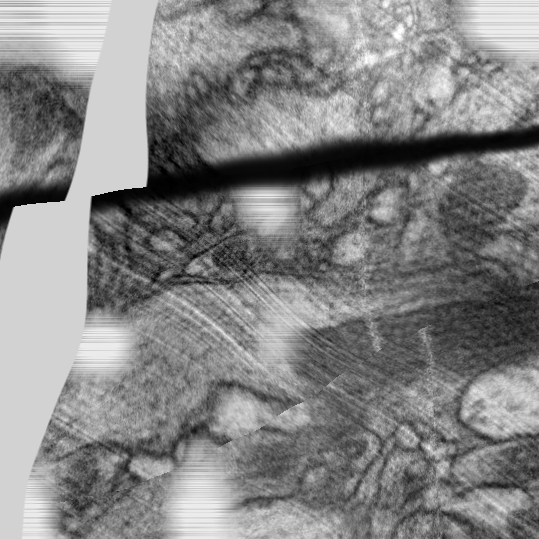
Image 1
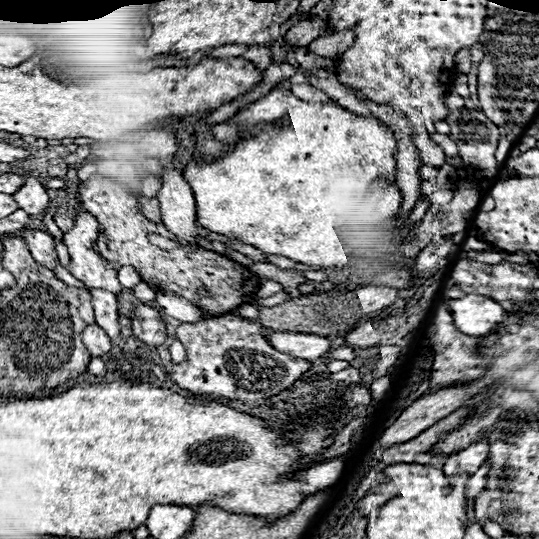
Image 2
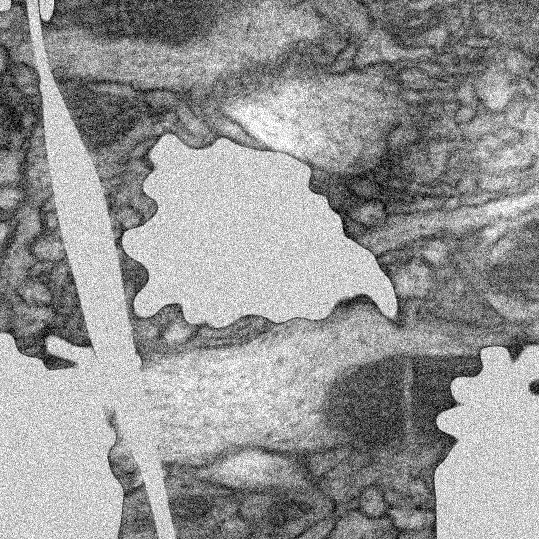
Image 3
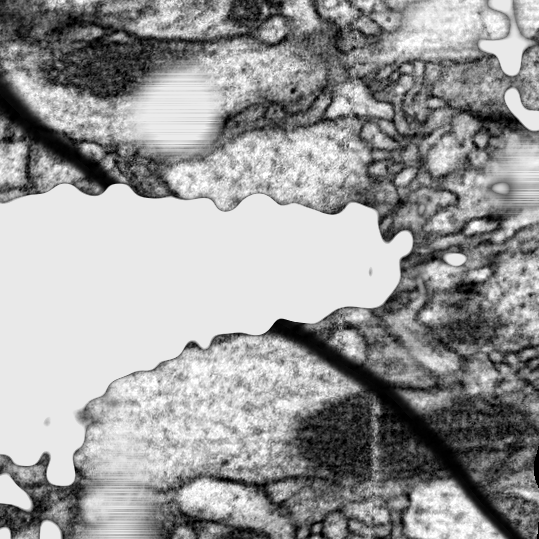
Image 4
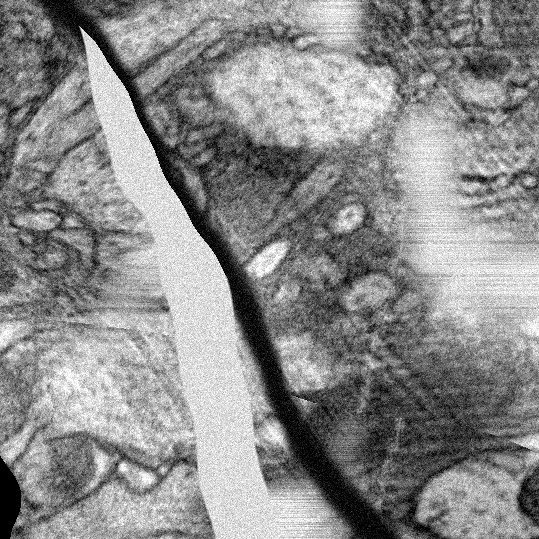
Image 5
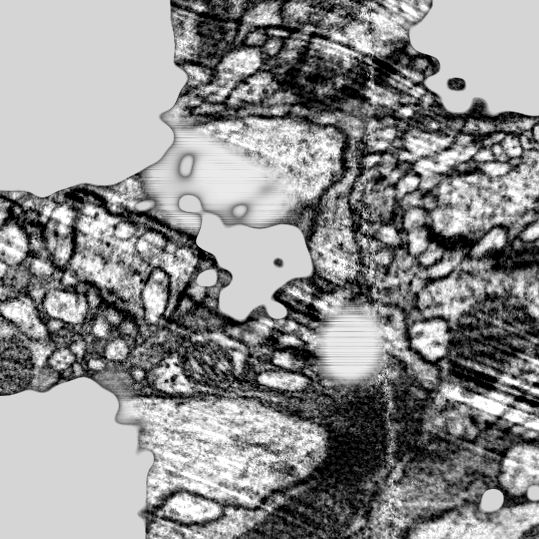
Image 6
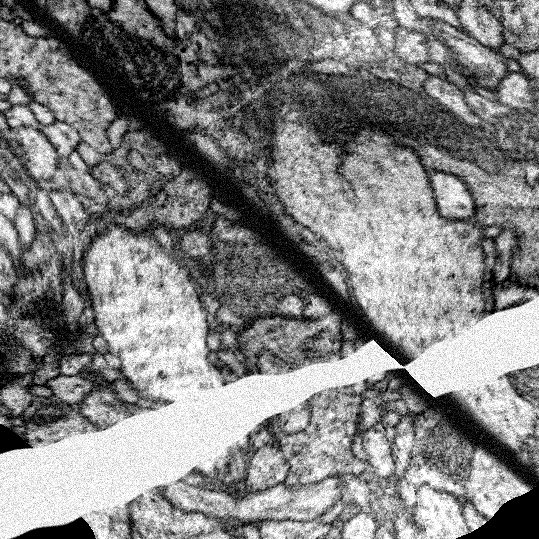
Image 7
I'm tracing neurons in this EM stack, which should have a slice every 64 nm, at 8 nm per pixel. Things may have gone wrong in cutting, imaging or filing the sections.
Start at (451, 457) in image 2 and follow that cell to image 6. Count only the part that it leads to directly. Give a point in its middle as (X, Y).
(523, 471)

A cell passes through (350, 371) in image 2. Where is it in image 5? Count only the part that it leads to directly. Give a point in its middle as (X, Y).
(288, 295)

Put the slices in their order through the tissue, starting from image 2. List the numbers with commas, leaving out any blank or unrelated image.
2, 6, 7, 5, 1, 3, 4

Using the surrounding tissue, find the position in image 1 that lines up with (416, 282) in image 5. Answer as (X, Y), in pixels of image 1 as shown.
(383, 233)

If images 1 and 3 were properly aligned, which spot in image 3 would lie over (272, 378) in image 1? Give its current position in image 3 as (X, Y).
(291, 434)

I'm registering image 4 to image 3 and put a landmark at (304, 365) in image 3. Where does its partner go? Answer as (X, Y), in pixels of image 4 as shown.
(264, 393)

